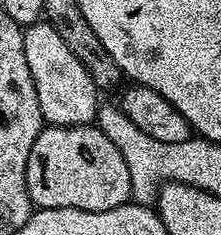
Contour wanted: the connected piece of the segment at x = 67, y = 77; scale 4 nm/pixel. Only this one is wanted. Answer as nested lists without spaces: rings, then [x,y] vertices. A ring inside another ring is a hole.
[[[46,22],[28,25],[24,29],[23,54],[27,54],[27,70],[35,82],[35,94],[39,94],[39,110],[46,125],[74,128],[80,124],[93,124],[99,107],[99,89],[91,75],[60,38],[54,26]]]

